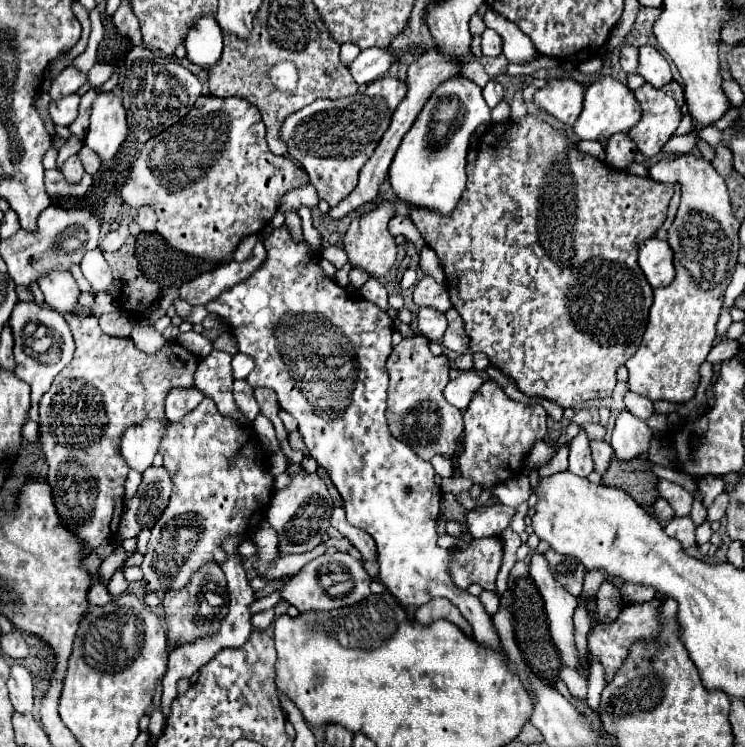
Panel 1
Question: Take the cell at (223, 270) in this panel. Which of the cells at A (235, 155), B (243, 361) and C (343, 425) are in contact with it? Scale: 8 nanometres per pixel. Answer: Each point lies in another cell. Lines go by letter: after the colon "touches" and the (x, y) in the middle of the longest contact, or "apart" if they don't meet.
A: touches (224, 262)
B: apart
C: touches (245, 279)

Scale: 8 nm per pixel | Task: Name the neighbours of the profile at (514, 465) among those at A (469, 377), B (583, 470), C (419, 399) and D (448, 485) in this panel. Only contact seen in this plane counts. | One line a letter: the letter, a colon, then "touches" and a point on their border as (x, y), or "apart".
A: touches (473, 396)
B: apart
C: touches (463, 427)
D: touches (465, 476)

